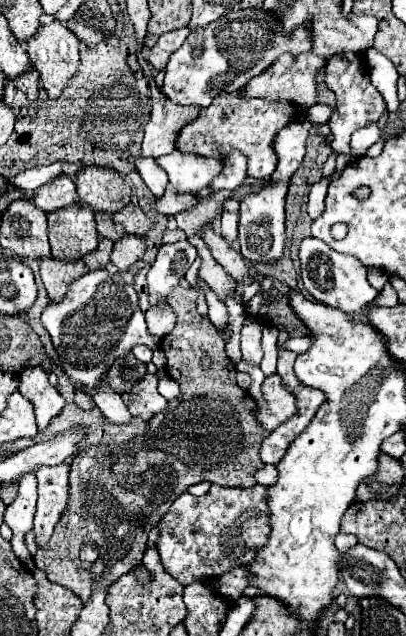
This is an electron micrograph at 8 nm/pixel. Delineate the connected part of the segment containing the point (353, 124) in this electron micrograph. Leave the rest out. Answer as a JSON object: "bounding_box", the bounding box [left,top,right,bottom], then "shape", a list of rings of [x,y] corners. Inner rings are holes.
{"bounding_box":[326,52,386,160],"shape":[[[346,52],[346,54],[334,54],[332,58],[328,58],[328,62],[326,62],[326,84],[338,98],[336,110],[334,110],[334,114],[328,122],[330,130],[332,130],[332,136],[334,136],[332,148],[338,154],[348,156],[350,160],[356,160],[358,156],[350,148],[352,132],[376,122],[386,110],[386,102],[384,102],[382,94],[372,86],[370,74],[368,74],[368,68],[366,68],[366,62],[364,62],[362,54]]]}

